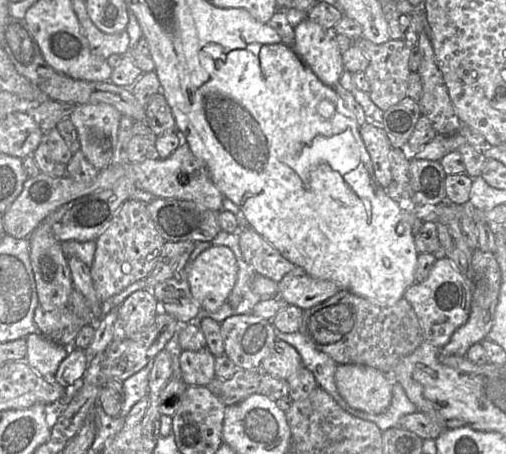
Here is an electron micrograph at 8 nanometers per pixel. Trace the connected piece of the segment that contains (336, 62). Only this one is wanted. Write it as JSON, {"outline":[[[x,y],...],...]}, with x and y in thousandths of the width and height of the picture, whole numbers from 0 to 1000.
{"outline":[[[605,40],[581,62],[581,73],[587,112],[628,174],[652,192],[670,183],[682,152],[658,66],[642,66]]]}

